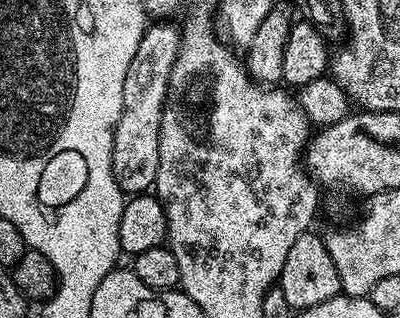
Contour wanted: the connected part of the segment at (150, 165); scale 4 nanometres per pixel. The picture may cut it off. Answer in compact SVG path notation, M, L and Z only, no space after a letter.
M137 50L130 62L124 87L124 112L116 124L112 143L112 171L128 194L144 194L155 185L160 161L160 127L166 120L159 111L161 93L166 92L164 56L154 58L152 50Z

